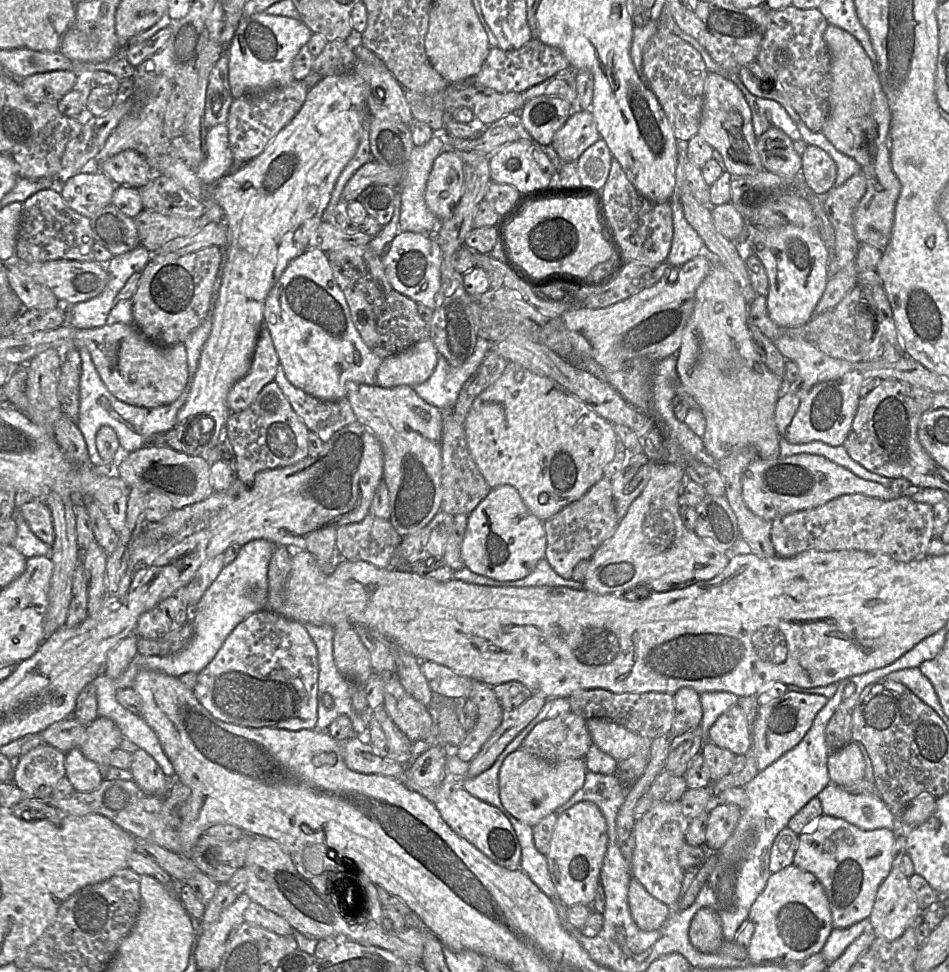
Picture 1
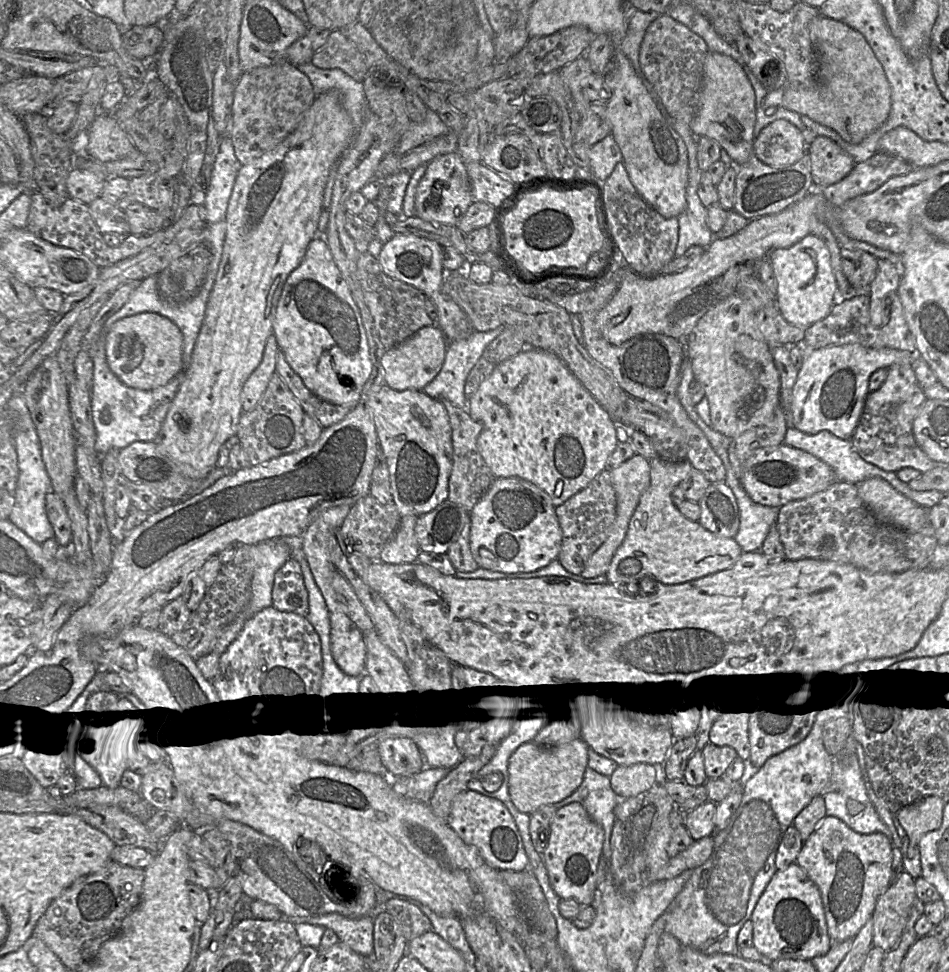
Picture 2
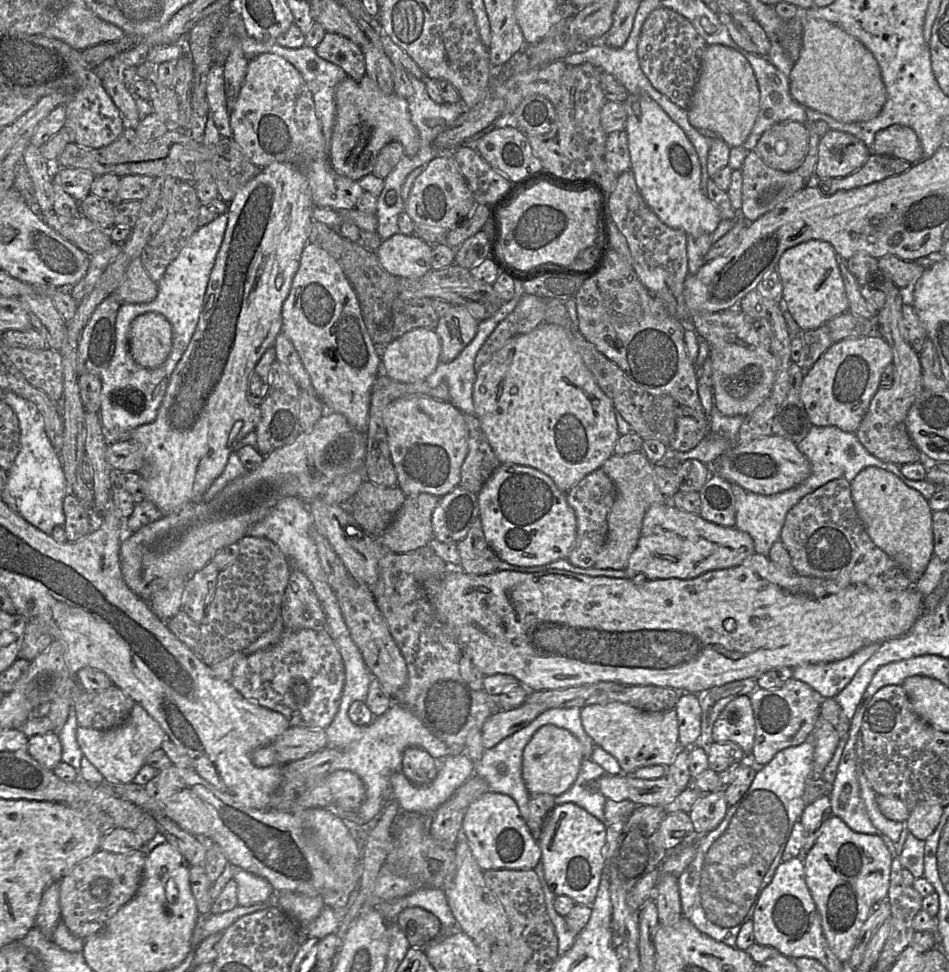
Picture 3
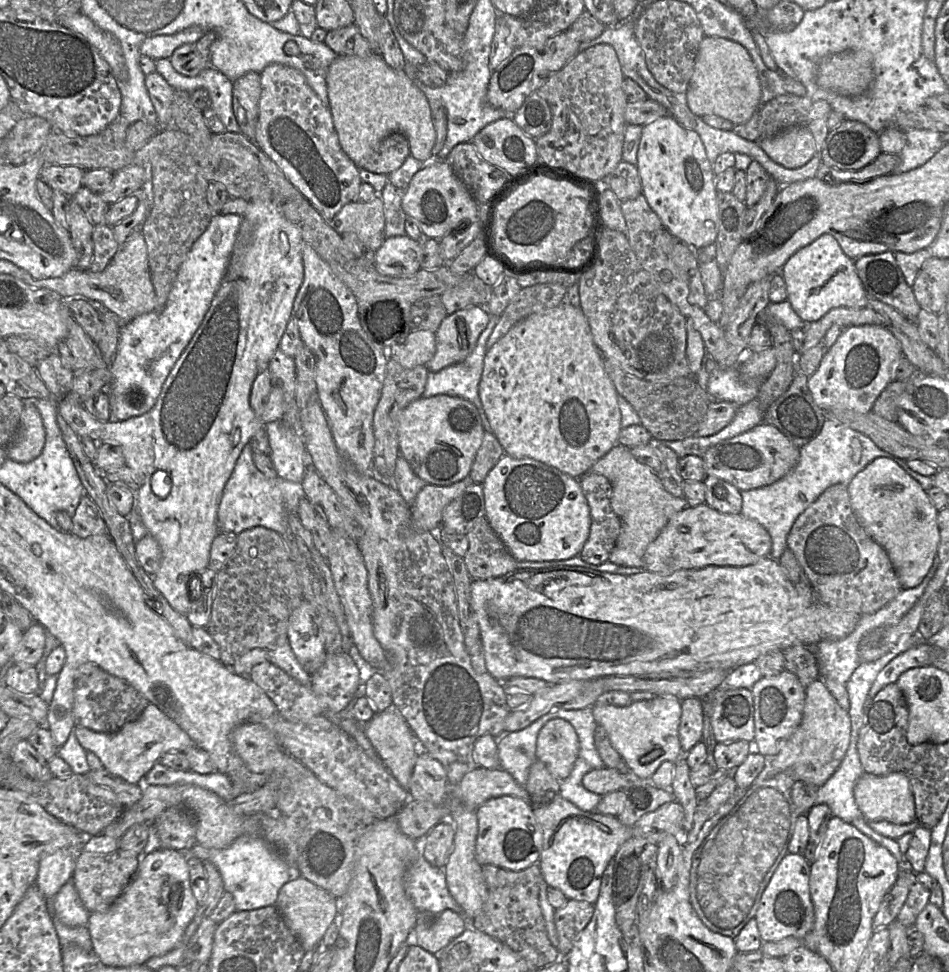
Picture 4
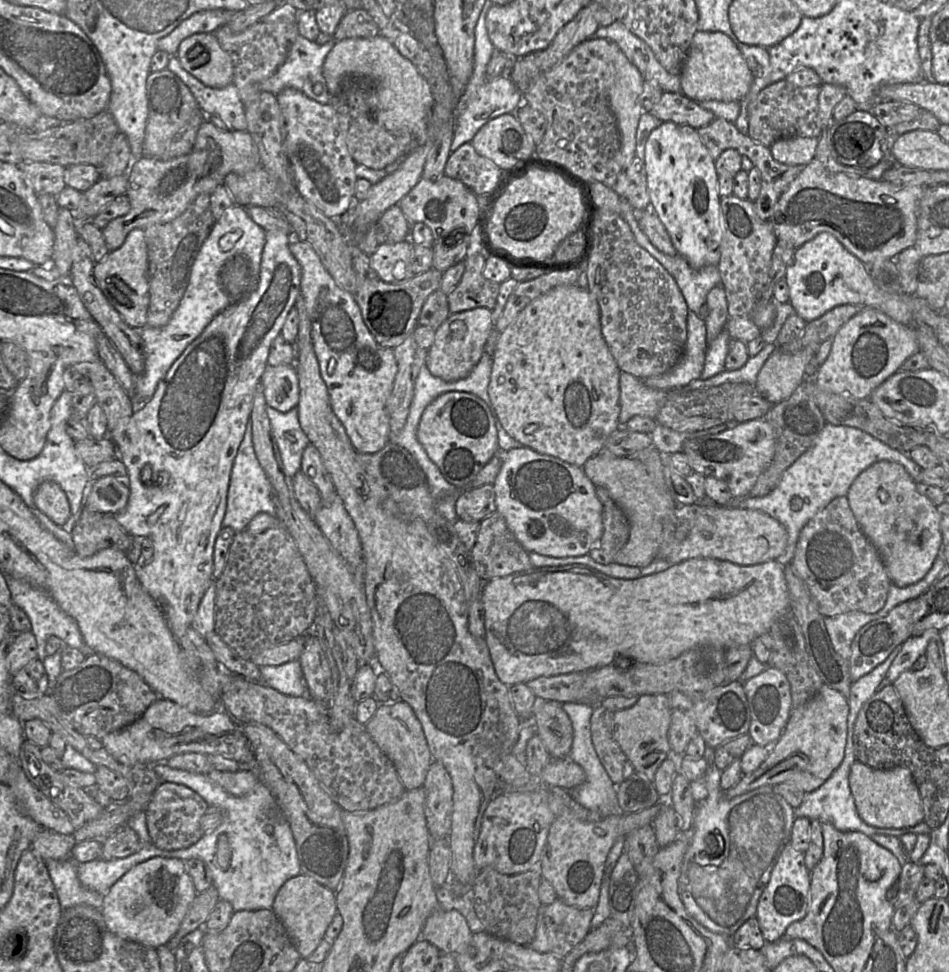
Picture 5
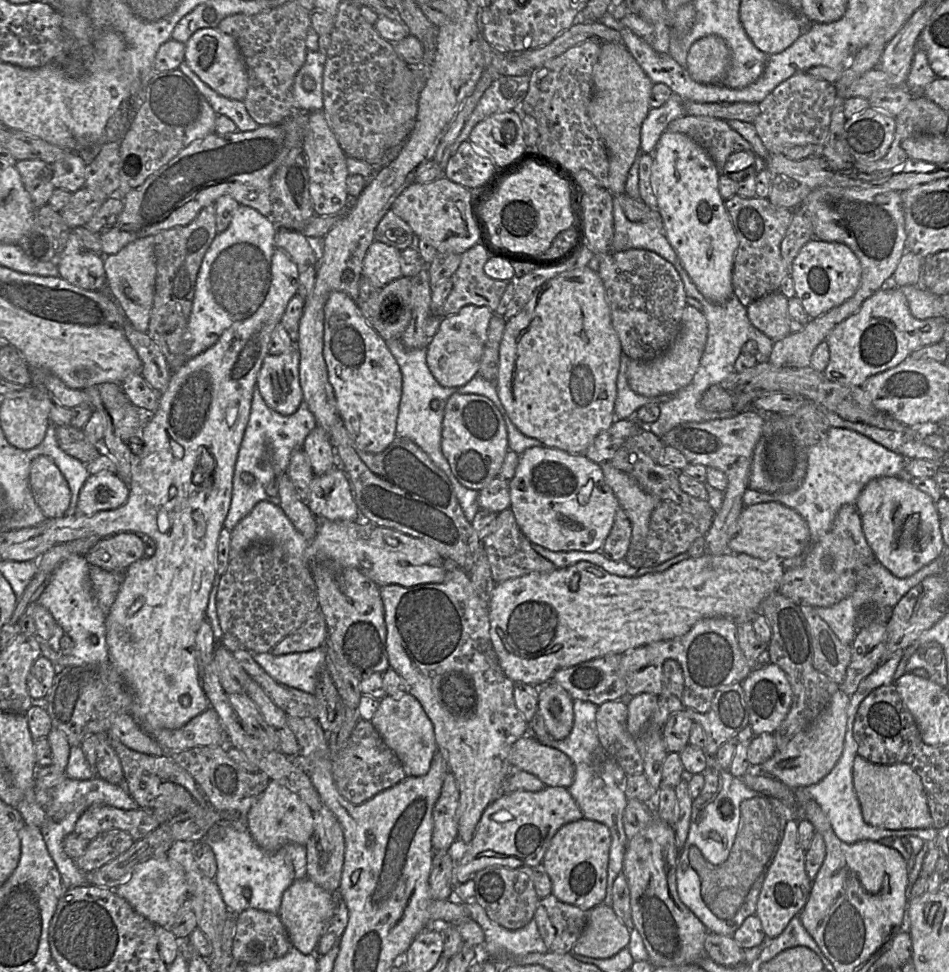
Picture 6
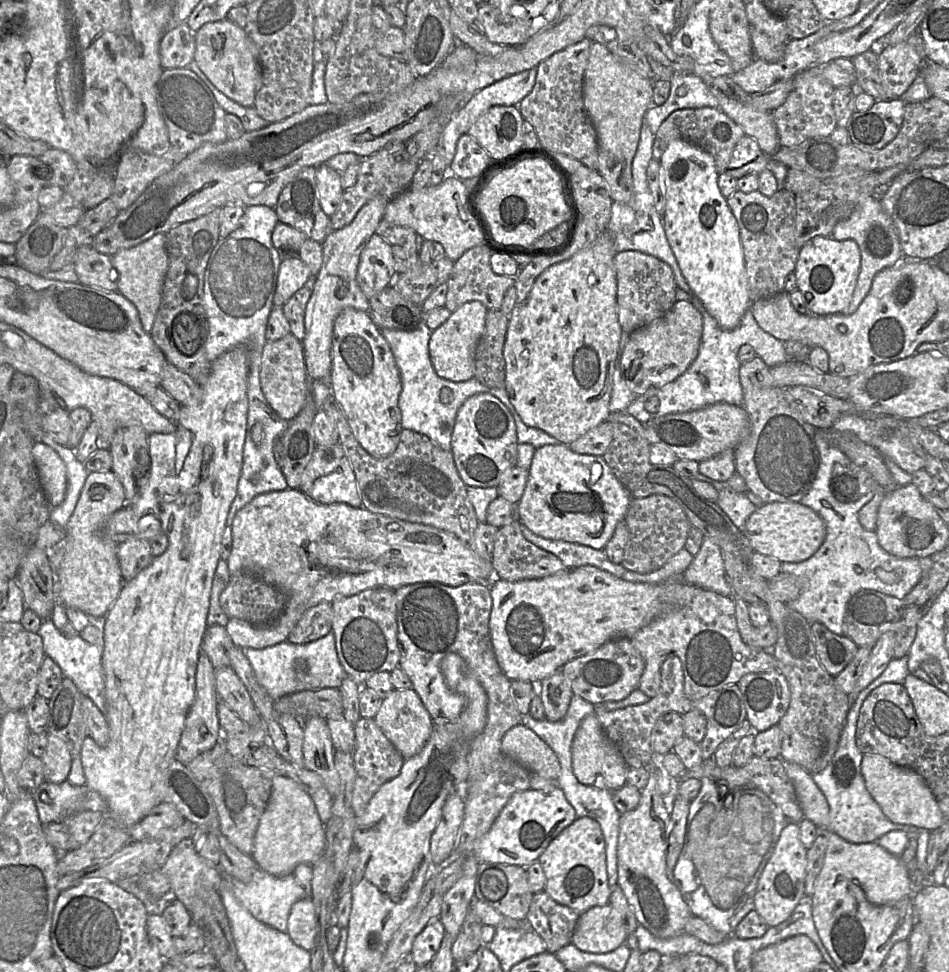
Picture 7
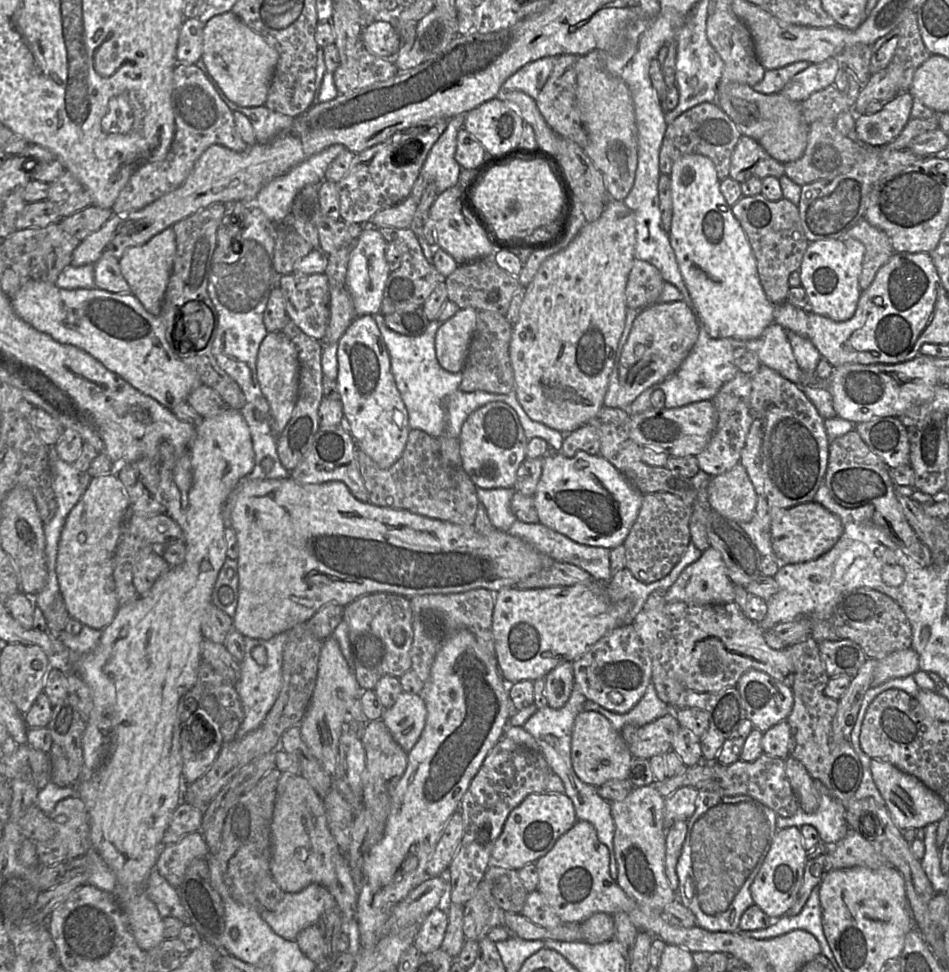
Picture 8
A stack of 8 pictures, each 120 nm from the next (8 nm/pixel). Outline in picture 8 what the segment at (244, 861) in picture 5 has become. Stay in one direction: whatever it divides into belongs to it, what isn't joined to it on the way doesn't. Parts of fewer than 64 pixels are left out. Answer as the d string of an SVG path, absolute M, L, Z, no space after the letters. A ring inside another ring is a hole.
M312 883L300 892L284 893L282 901L273 911L260 909L262 919L280 937L296 941L298 933L317 924L322 915L337 907L331 893L322 885Z

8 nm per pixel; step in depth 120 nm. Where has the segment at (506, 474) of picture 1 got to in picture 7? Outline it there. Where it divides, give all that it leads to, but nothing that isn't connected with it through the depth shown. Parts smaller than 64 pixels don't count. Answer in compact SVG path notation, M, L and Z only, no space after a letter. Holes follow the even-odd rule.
M602 231L589 247L551 265L534 282L527 297L509 316L503 348L505 387L522 421L569 445L590 429L606 421L613 388L613 374L619 362L622 328L618 320L617 280L613 260L617 252L612 235Z

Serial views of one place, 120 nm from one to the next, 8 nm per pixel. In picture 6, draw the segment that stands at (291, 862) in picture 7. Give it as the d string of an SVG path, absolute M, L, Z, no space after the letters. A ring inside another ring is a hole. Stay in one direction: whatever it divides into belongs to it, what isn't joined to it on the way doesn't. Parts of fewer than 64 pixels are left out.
M269 780L264 793L248 813L248 829L255 843L267 852L274 852L288 843L305 846L313 832L313 813L298 795Z

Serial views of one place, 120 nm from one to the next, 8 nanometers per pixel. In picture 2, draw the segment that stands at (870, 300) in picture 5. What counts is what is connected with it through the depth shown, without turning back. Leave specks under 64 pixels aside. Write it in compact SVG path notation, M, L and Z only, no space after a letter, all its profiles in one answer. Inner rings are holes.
M808 234L788 248L772 250L768 260L777 283L775 304L789 324L808 328L830 313L838 285L830 264L829 250L823 241Z

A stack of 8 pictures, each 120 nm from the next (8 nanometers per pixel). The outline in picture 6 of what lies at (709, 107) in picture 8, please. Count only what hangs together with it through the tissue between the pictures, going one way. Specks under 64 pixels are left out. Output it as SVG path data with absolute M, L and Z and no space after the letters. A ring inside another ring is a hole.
M684 115L671 121L666 130L685 134L698 143L710 155L720 173L724 168L727 158L732 153L753 151L752 145L722 119L707 116Z

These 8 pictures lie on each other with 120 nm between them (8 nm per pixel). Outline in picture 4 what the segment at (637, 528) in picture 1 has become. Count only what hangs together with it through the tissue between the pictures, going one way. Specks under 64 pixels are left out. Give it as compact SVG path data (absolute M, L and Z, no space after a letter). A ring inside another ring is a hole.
M706 503L687 506L671 517L644 554L644 570L669 575L682 569L699 569L710 565L741 567L770 556L772 540L757 521L740 514L723 514Z

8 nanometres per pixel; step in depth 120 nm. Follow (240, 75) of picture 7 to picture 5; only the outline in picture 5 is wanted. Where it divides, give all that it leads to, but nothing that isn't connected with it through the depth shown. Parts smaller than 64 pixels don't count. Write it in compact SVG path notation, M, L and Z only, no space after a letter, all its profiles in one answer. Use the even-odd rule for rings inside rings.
M214 32L184 39L175 56L187 72L209 87L223 88L233 83L232 58L220 46Z

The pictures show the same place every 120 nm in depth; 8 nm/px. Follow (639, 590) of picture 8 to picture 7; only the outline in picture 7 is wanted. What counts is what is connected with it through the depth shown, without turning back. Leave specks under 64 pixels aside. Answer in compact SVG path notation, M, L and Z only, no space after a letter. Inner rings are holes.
M683 548L660 569L647 574L640 574L626 570L622 579L630 582L644 583L667 583L671 581L679 581L676 579L683 577L683 573L693 560L694 556Z

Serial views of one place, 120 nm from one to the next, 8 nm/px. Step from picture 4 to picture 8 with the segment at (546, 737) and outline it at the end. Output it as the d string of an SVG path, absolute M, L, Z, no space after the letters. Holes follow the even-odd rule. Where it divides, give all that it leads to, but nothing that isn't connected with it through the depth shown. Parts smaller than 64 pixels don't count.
M563 662L545 676L547 705L554 709L564 706L574 686L573 663Z

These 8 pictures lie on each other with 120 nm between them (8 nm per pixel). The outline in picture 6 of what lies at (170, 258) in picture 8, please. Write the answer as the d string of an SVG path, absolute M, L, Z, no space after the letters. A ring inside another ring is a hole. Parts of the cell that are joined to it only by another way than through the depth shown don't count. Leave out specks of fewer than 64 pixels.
M151 235L130 242L114 255L104 256L105 287L110 296L117 302L127 322L140 332L148 332L155 293L154 245L154 236Z

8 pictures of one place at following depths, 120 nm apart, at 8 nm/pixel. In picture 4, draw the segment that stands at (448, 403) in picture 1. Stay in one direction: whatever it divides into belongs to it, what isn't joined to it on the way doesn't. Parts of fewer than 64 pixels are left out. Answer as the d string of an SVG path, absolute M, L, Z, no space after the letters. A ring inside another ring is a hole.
M490 315L486 328L482 331L474 349L464 361L438 372L429 371L422 394L422 397L425 398L448 395L470 401L478 409L484 430L490 433L492 433L492 429L479 398L478 387L483 371L484 357L488 351L486 343L499 317Z

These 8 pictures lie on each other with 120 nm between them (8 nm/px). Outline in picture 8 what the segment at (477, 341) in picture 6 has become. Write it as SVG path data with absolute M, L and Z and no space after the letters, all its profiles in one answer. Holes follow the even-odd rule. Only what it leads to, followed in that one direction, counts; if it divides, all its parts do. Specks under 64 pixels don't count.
M467 307L459 309L439 326L435 337L435 353L444 370L451 373L463 370L476 320L477 310Z

